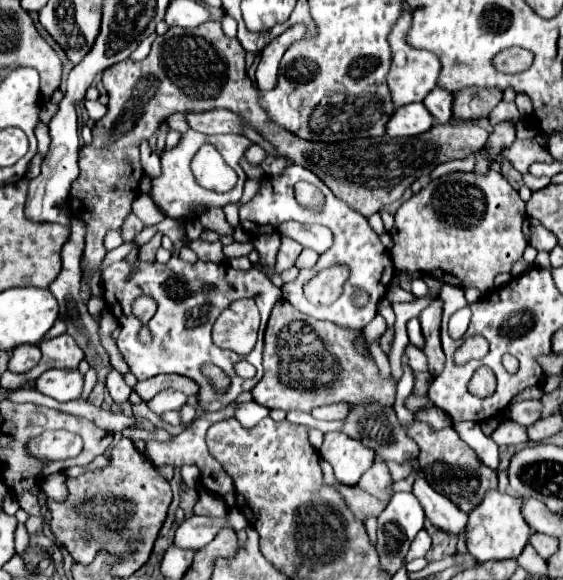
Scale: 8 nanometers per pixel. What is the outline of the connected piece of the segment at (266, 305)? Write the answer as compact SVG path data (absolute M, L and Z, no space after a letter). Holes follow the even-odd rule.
M172 256L170 262L166 262L166 264L158 264L158 262L148 264L140 258L136 258L134 262L120 260L120 262L106 266L102 272L102 282L104 282L104 302L108 304L110 312L120 322L120 336L118 336L116 344L118 344L122 356L126 358L132 374L138 380L148 380L152 376L158 376L160 372L176 372L176 374L188 376L200 384L198 398L200 398L200 406L204 410L220 410L220 408L228 406L228 402L234 402L234 398L238 394L242 394L244 390L252 390L260 382L260 378L262 378L262 338L264 338L266 322L268 322L270 312L276 306L276 302L282 300L280 288L276 288L264 272L260 272L256 268L246 270L246 272L234 270L226 262L216 264L216 262L198 260L198 262L190 264L176 256ZM140 294L148 294L158 302L158 310L156 310L154 318L146 324L146 328L152 334L150 344L140 342L140 330L144 324L138 318L134 318L130 312L134 298ZM240 298L252 298L260 310L260 316L262 316L258 342L256 342L254 350L246 356L240 356L232 350L222 350L212 340L212 326L214 326L216 318L222 314L222 310L226 310L234 300L240 300ZM240 360L250 362L258 370L254 378L242 380L236 376L234 364ZM204 364L214 364L214 366L222 368L224 374L228 374L228 378L230 378L228 390L218 392L210 384L210 380L204 378L204 374L202 374Z

